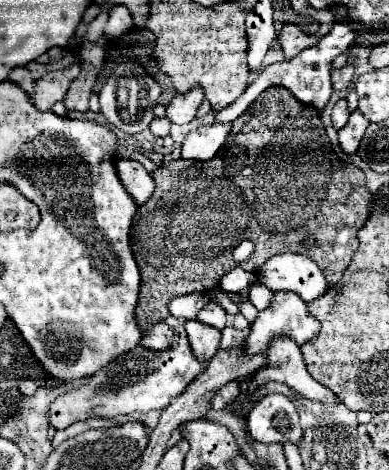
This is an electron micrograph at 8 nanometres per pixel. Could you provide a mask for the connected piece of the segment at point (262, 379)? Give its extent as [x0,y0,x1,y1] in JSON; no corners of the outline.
[249,338,341,404]

